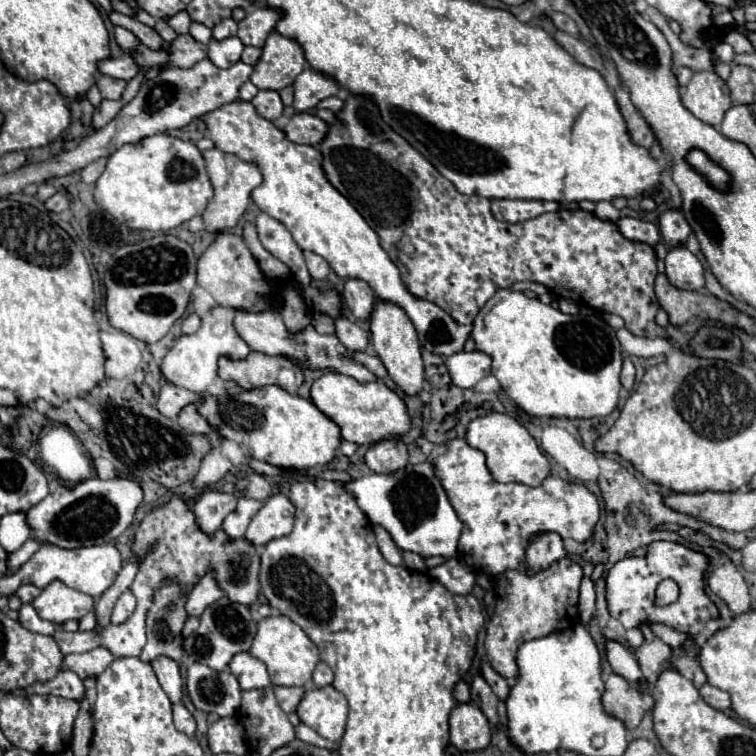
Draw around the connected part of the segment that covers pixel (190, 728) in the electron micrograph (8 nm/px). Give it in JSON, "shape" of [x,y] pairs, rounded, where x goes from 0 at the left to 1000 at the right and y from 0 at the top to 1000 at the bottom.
{"shape":[[[230,931],[228,937],[229,958],[237,968],[245,968],[247,974],[258,971],[258,952],[254,944],[241,931]]]}

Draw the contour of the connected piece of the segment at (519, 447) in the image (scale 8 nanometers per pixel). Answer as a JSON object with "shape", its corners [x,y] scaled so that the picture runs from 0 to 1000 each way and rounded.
{"shape":[[[647,545],[620,558],[615,582],[623,593],[631,593],[644,606],[644,619],[657,638],[689,638],[697,643],[713,643],[726,630],[726,608],[713,595],[705,577],[681,553],[663,545]]]}

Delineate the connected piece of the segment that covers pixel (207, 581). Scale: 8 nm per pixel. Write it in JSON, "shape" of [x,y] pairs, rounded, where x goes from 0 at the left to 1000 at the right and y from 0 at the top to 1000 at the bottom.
{"shape":[[[274,757],[253,780],[250,786],[250,796],[247,796],[247,812],[250,815],[266,815],[269,807],[287,796],[290,791],[295,791],[298,783],[290,778],[287,767],[284,767],[284,757]]]}

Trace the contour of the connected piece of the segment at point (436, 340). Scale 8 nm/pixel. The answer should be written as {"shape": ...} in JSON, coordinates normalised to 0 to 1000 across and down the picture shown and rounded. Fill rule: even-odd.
{"shape":[[[306,135],[269,153],[279,185],[295,201],[311,204],[321,214],[337,217],[348,230],[348,243],[335,251],[335,267],[345,280],[369,291],[396,323],[398,331],[417,333],[435,347],[448,368],[483,370],[501,397],[525,402],[544,421],[557,458],[578,471],[597,471],[612,463],[623,431],[604,429],[586,407],[567,397],[546,392],[528,365],[528,354],[517,347],[501,323],[501,312],[485,299],[480,286],[433,241],[425,222],[425,201],[417,193],[396,193],[377,183],[377,177],[345,156],[332,135]]]}

